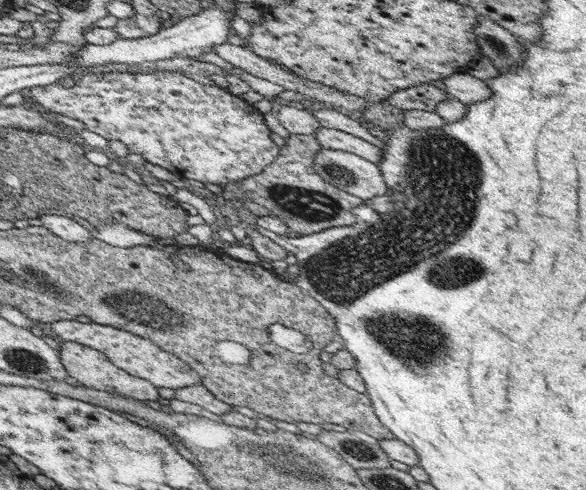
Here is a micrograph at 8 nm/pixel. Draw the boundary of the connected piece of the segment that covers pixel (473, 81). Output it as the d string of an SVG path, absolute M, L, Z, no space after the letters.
M454 73L443 79L444 88L452 99L459 100L466 106L488 99L492 95L490 86L484 80L468 73Z

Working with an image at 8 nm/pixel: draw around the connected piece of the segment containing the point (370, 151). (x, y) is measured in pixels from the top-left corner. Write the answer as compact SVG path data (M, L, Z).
M321 126L316 129L314 135L324 149L354 153L376 164L384 155L383 150L378 145L362 140L353 134L333 129L330 126Z

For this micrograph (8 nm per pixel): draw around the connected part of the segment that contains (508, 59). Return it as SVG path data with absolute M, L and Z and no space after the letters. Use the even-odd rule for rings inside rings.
M486 15L479 18L475 30L479 52L487 56L497 70L510 69L510 65L524 61L524 46L514 34Z

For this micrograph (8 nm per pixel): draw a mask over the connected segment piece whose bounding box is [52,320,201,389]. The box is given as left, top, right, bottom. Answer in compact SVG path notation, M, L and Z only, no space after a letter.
M60 320L52 323L52 330L62 341L82 344L102 351L117 368L132 376L148 380L157 388L184 388L201 383L200 374L192 366L170 352L160 349L150 340L105 325L92 322L82 324L76 320Z

